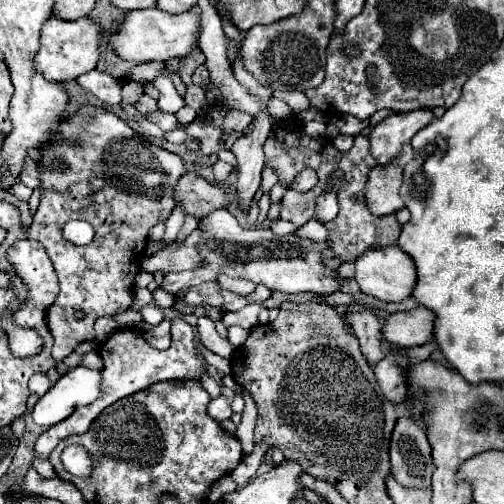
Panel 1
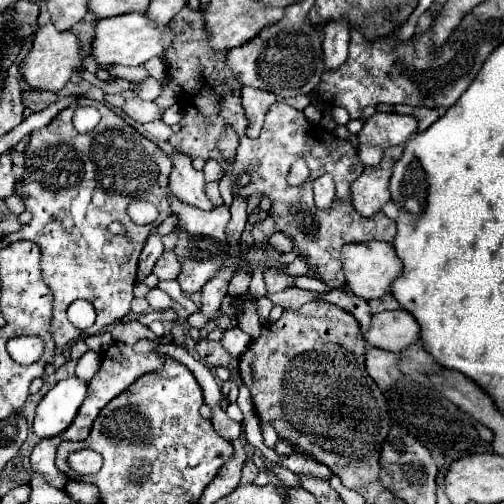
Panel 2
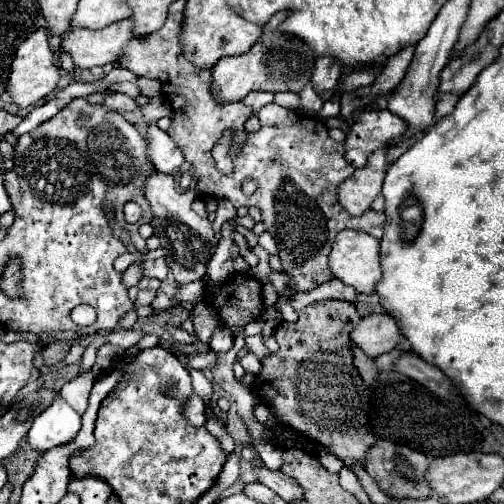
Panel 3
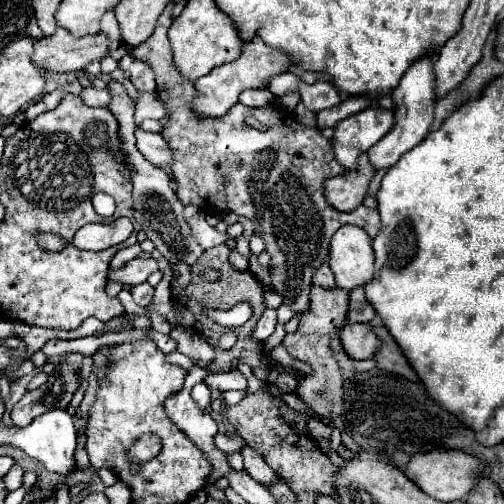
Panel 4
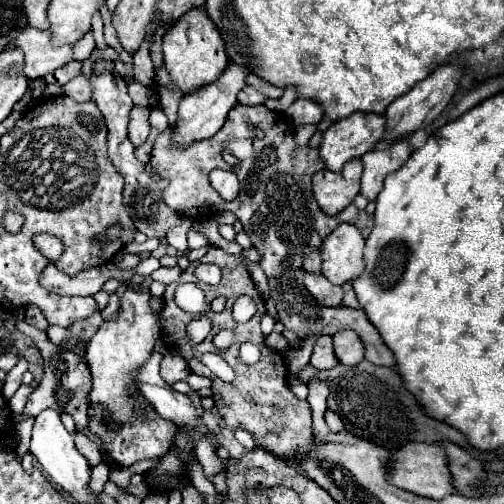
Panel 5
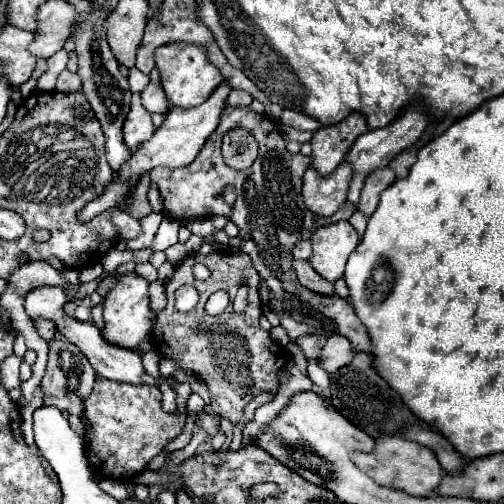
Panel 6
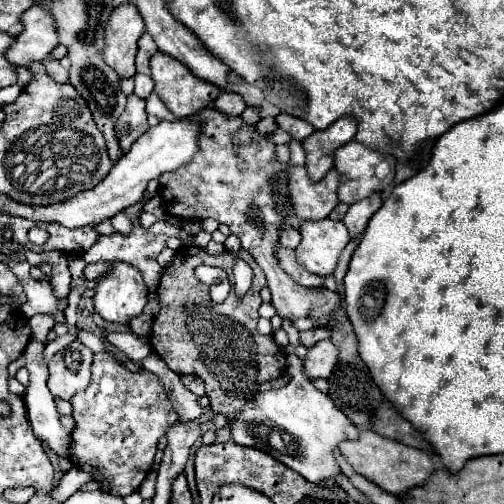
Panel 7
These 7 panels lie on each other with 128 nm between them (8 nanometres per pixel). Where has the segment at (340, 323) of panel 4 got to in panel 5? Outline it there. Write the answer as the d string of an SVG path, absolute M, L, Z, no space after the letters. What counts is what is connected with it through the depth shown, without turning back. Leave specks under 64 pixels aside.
M306 274L304 278L304 284L308 288L308 292L314 296L314 300L322 306L328 306L328 308L338 308L342 304L342 286L334 286L332 282L328 282L324 276L312 276L312 274Z

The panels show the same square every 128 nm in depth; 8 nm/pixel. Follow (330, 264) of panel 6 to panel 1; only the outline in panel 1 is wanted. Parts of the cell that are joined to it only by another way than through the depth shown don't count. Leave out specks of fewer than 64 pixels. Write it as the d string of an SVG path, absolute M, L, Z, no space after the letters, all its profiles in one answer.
M398 246L368 250L368 252L364 252L364 256L356 258L354 264L356 264L354 278L360 286L360 290L382 302L402 302L402 300L410 298L416 288L416 264L412 260L412 256L402 252L402 248L398 248Z

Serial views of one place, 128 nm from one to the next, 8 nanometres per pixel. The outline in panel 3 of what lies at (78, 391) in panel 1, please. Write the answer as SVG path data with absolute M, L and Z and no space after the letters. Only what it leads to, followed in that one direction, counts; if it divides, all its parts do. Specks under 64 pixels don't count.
M58 394L54 402L34 418L32 428L28 432L30 446L38 452L46 452L48 448L68 444L74 440L80 430L78 412Z

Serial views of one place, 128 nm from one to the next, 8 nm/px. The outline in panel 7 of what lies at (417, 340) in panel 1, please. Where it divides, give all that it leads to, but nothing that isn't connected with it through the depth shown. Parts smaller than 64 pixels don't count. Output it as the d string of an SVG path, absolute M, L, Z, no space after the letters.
M322 340L320 344L314 344L312 350L308 350L302 364L308 378L328 378L338 364L338 348L332 344L332 340Z

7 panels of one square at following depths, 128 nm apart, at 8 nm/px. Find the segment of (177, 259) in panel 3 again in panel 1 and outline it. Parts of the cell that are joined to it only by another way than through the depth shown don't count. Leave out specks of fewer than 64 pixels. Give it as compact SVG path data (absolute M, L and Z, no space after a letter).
M212 212L206 220L200 220L208 228L208 240L204 240L204 266L196 272L168 272L160 284L162 290L178 294L180 290L194 288L202 282L216 280L216 272L230 274L234 278L246 278L256 284L266 284L270 290L282 292L314 292L314 294L334 294L342 290L348 278L340 278L338 270L324 266L324 256L318 242L308 238L298 238L296 234L278 236L270 228L242 228L238 220L228 212Z

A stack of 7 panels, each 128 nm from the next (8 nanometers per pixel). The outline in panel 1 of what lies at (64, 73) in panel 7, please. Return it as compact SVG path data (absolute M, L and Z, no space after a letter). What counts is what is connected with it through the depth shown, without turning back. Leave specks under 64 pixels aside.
M156 112L154 116L150 116L152 122L156 122L164 132L172 132L178 128L178 118L176 114L166 114L166 112Z

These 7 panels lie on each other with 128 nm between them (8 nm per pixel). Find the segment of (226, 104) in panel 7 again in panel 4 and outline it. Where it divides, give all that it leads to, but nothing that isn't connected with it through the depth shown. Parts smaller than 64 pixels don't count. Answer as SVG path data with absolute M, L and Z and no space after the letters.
M244 90L240 94L240 102L246 104L248 108L258 108L258 106L266 106L274 100L276 96L272 96L270 90Z

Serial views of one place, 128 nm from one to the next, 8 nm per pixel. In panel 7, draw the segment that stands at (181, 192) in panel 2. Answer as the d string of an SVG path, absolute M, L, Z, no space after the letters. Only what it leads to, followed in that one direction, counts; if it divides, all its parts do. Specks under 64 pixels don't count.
M130 94L126 110L122 112L120 120L116 120L116 136L120 140L122 152L128 152L130 146L144 134L144 130L148 130L144 100L136 94Z

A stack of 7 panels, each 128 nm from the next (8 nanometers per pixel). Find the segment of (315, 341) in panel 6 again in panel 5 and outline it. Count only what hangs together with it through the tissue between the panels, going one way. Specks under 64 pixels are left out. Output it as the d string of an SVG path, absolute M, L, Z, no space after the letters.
M320 336L318 342L314 344L314 352L312 352L312 360L310 364L316 370L330 370L336 368L340 362L334 354L334 346L332 346L332 336Z

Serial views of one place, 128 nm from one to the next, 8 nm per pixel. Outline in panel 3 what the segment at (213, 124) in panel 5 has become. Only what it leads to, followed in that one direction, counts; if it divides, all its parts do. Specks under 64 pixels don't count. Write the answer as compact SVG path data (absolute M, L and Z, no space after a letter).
M288 10L274 14L268 24L264 26L264 32L260 40L244 54L238 56L226 56L216 62L212 68L212 92L216 92L216 98L220 102L240 100L252 90L266 90L266 92L300 92L304 86L312 82L314 62L316 54L312 48L300 40L298 36L286 34L280 30L280 24L290 16Z

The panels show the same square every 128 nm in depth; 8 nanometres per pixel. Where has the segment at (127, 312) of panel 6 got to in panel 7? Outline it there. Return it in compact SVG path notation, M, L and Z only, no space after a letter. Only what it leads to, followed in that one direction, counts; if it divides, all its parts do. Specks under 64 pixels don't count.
M114 264L114 268L100 276L96 284L94 308L112 324L130 324L132 318L140 316L148 298L148 288L130 264Z

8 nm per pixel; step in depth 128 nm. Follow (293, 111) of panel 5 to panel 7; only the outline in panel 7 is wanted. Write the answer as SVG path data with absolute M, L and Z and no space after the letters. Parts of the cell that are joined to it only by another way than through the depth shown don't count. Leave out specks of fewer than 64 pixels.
M284 112L276 116L276 122L278 122L278 126L280 126L282 130L286 130L288 134L292 134L294 140L300 140L300 142L316 130L316 128L314 128L312 124L308 124L306 120L300 120L300 118L290 116L290 114L284 114Z

